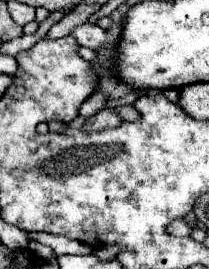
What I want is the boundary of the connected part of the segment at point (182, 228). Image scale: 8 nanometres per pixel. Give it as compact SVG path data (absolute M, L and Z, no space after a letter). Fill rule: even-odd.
M172 220L172 222L166 226L166 232L172 234L172 236L188 236L192 230L190 230L190 226L188 226L184 220Z

